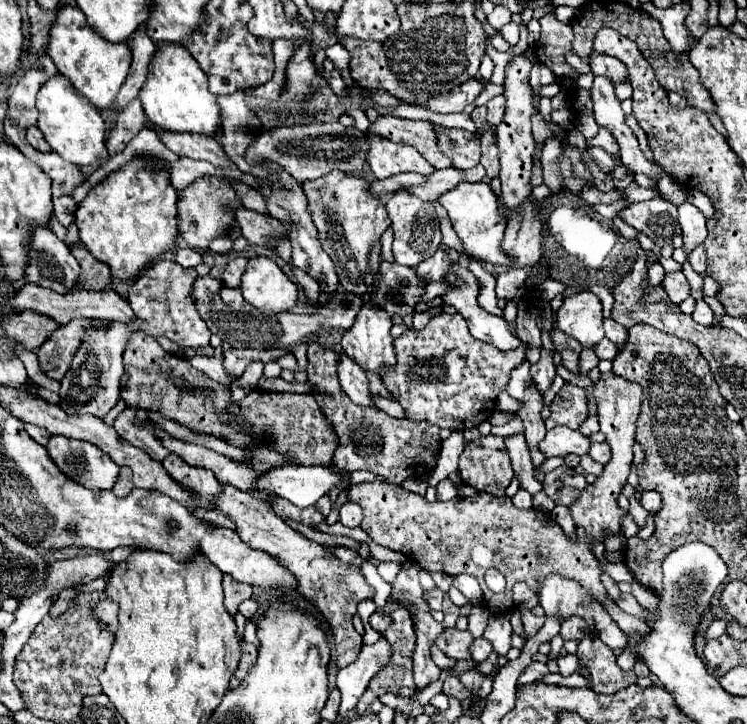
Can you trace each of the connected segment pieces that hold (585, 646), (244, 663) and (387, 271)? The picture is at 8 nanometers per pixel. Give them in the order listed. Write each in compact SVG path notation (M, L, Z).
M594 633L584 635L584 639L578 643L576 655L580 665L588 671L588 687L596 693L616 693L636 683L634 671L622 671L616 665L612 649L606 647Z
M242 641L242 659L240 659L240 663L236 667L236 673L234 673L236 679L244 679L246 677L250 665L254 665L254 661L256 661L256 655L258 655L258 649L252 643Z
M380 263L378 269L378 289L374 291L374 299L386 313L408 315L420 303L424 293L422 281L414 277L414 269L398 265L398 263Z

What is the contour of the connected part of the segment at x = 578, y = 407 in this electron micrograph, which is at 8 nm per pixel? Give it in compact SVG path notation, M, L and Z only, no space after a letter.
M566 383L550 405L550 417L546 419L546 427L552 429L556 425L554 419L560 419L560 425L570 429L578 429L582 421L588 417L588 401L586 391L572 383Z

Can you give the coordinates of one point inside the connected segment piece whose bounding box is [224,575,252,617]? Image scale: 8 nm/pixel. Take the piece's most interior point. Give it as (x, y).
(235, 592)

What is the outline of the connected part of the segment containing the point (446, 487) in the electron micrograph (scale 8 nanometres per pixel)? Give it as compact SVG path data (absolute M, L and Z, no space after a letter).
M444 479L436 487L436 491L438 491L438 501L450 501L450 499L454 499L458 495L458 491L456 491L456 487L454 487L454 483L450 479Z

